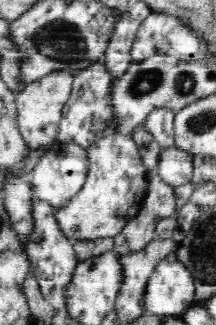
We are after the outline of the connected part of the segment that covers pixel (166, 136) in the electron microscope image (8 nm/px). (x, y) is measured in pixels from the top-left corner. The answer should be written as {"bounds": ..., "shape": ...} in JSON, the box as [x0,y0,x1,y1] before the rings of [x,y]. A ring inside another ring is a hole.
{"bounds":[140,107,174,150],"shape":[[[155,107],[140,124],[140,129],[145,134],[150,134],[151,140],[160,145],[161,150],[174,146],[173,121],[174,113],[163,107]]]}

